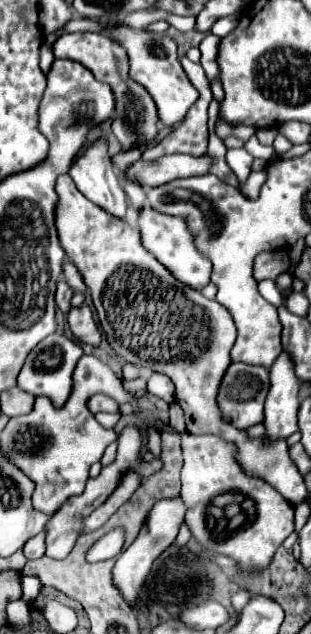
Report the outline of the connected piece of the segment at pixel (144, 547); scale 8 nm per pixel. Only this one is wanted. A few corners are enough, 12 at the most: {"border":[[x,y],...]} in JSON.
{"border":[[161,499],[117,557],[113,585],[137,609],[153,561],[173,545],[185,505]]}

